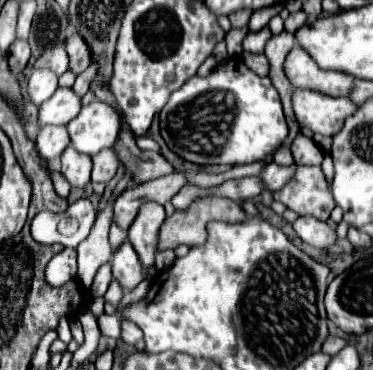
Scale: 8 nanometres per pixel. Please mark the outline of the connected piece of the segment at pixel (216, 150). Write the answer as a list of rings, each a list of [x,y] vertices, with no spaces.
[[[229,58],[219,64],[209,76],[195,74],[179,90],[169,96],[169,102],[159,114],[161,136],[165,144],[183,160],[193,164],[251,164],[275,152],[287,136],[287,122],[281,100],[269,76],[257,76],[241,58]]]

